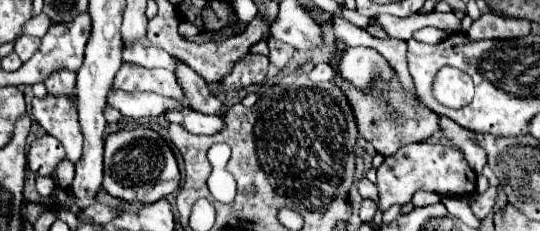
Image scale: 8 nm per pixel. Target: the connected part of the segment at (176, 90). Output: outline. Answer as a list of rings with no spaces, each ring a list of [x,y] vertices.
[[[124,63],[116,73],[112,87],[120,87],[124,91],[154,91],[162,97],[170,97],[182,103],[186,101],[176,75],[164,69],[146,69],[140,65]]]

